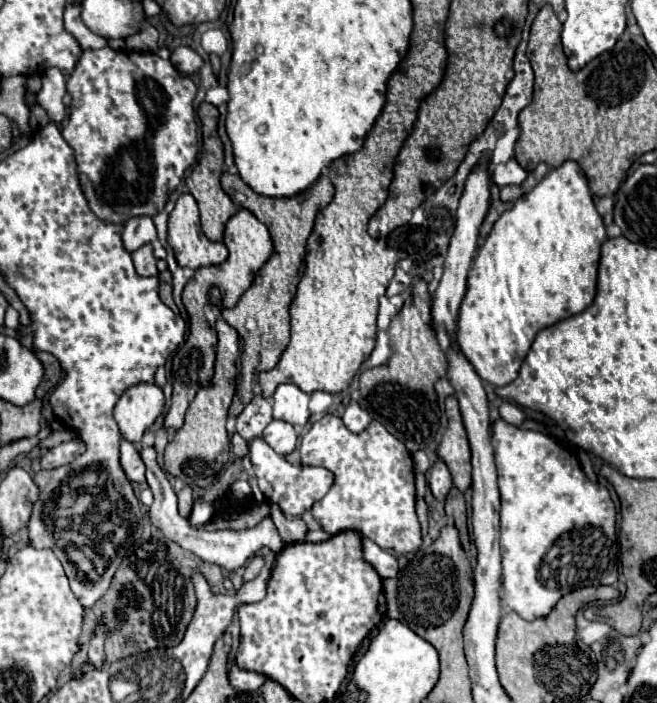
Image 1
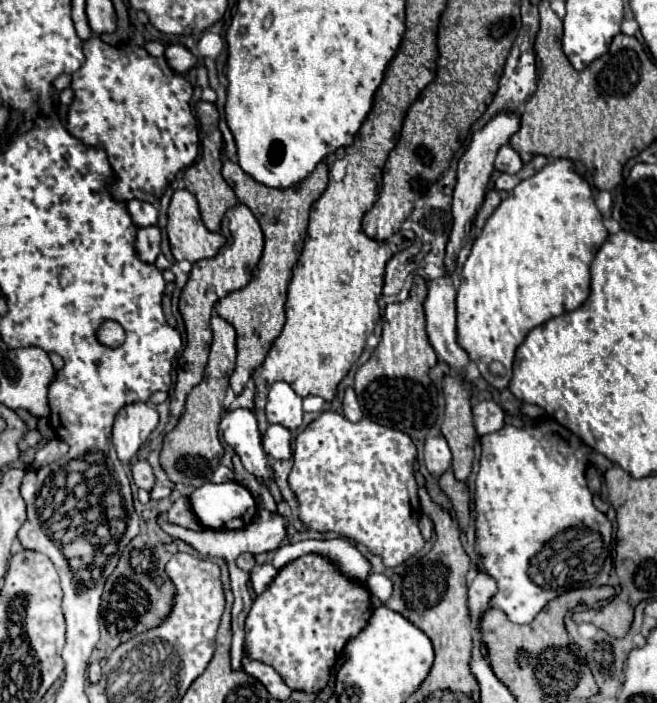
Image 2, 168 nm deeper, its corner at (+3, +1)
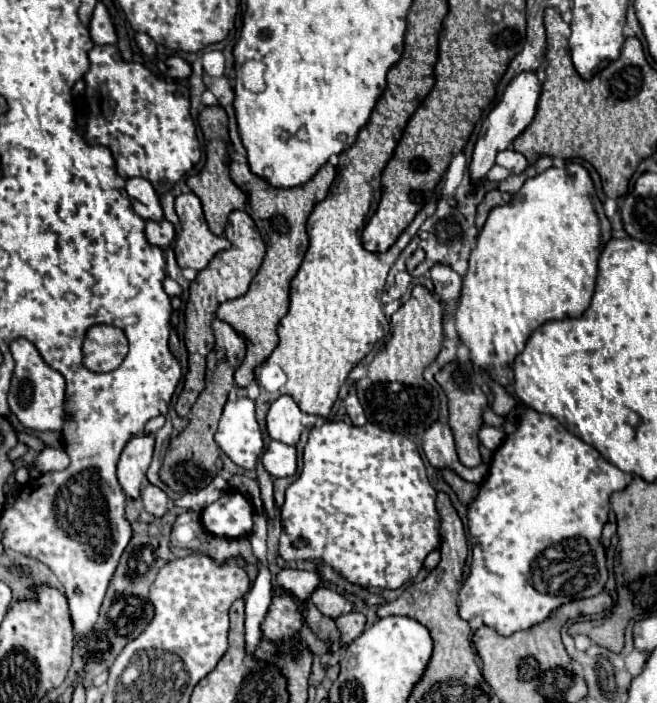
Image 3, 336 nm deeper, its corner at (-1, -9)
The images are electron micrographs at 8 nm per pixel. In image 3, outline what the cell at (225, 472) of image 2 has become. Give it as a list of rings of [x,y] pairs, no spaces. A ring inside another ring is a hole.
[[[216,476],[206,488],[192,492],[192,494],[184,494],[178,500],[174,500],[174,504],[181,508],[188,508],[188,510],[204,510],[208,504],[216,502],[224,492],[228,490],[228,482],[222,476]]]

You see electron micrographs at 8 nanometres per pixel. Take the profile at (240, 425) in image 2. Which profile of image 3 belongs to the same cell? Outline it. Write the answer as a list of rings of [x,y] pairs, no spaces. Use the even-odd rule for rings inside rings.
[[[238,398],[236,402],[228,402],[224,406],[224,414],[220,418],[220,426],[216,432],[216,442],[222,448],[222,452],[240,468],[254,470],[256,468],[256,458],[262,452],[262,432],[260,426],[254,418],[254,400],[250,398]]]

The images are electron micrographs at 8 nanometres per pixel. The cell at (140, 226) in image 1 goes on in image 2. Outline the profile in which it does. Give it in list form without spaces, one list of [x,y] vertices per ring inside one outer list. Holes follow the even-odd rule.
[[[130,200],[128,210],[130,210],[132,220],[138,228],[142,228],[142,224],[156,224],[158,222],[158,210],[150,202]]]

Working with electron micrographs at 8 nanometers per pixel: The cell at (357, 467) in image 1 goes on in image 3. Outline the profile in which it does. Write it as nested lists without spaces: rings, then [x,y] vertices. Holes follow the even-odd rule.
[[[324,422],[312,428],[304,448],[302,474],[285,492],[281,524],[284,530],[280,534],[278,554],[286,562],[318,558],[328,562],[352,584],[390,590],[412,580],[428,552],[440,544],[436,490],[428,482],[416,444],[406,436],[384,432],[374,424],[352,426],[346,422]]]

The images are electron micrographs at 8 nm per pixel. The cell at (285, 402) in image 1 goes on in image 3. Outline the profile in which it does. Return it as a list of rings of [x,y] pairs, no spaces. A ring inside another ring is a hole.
[[[280,396],[268,410],[268,434],[272,440],[294,446],[302,434],[302,410],[290,396]]]

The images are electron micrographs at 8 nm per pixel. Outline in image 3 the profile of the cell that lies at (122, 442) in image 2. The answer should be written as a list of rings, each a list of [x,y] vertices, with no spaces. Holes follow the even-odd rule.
[[[146,432],[130,438],[130,442],[124,446],[118,460],[118,480],[126,496],[130,498],[140,496],[142,480],[152,460],[152,450],[154,450],[154,436]]]

